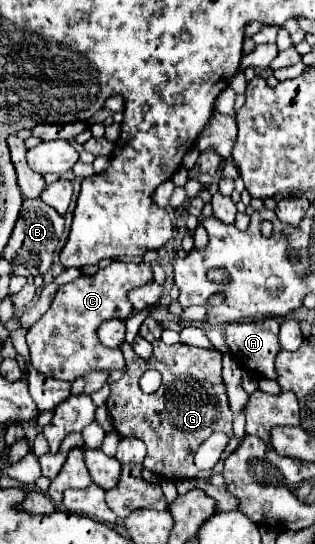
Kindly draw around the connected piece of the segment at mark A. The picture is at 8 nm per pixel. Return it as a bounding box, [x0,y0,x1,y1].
[225,317,281,381]

